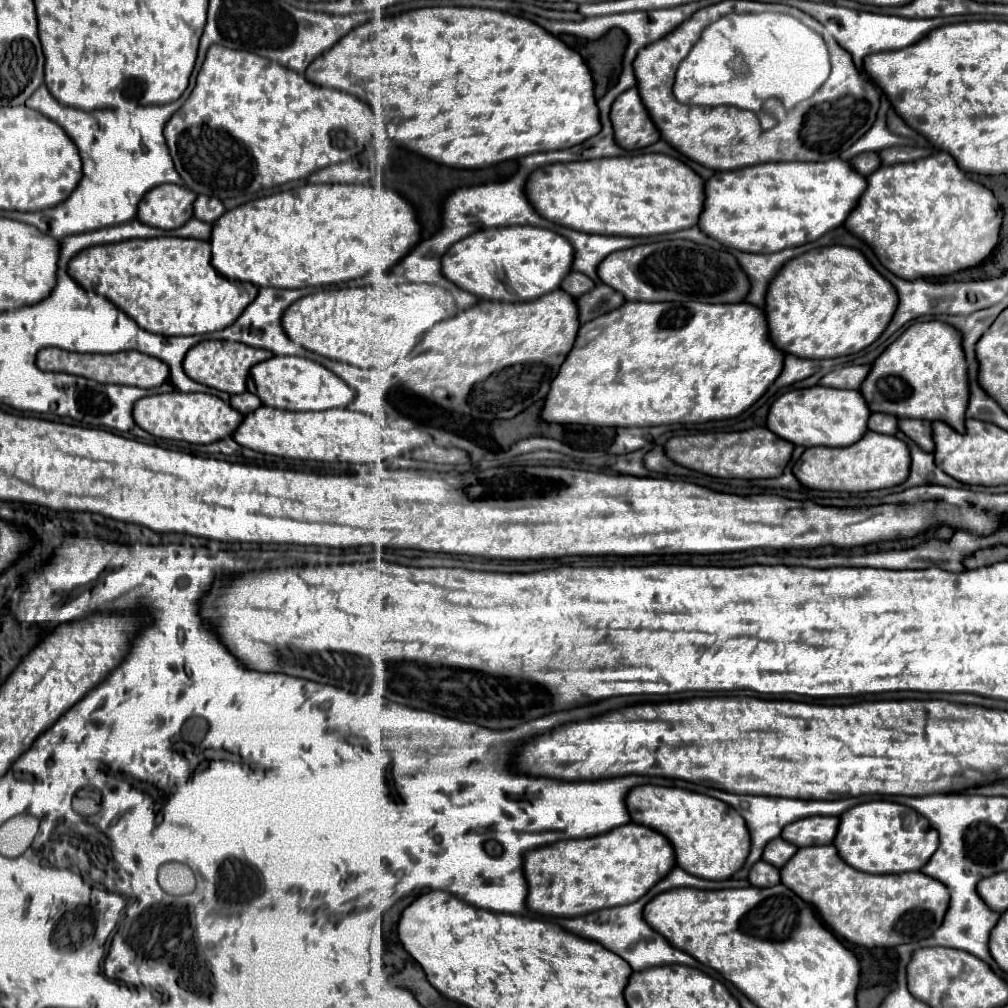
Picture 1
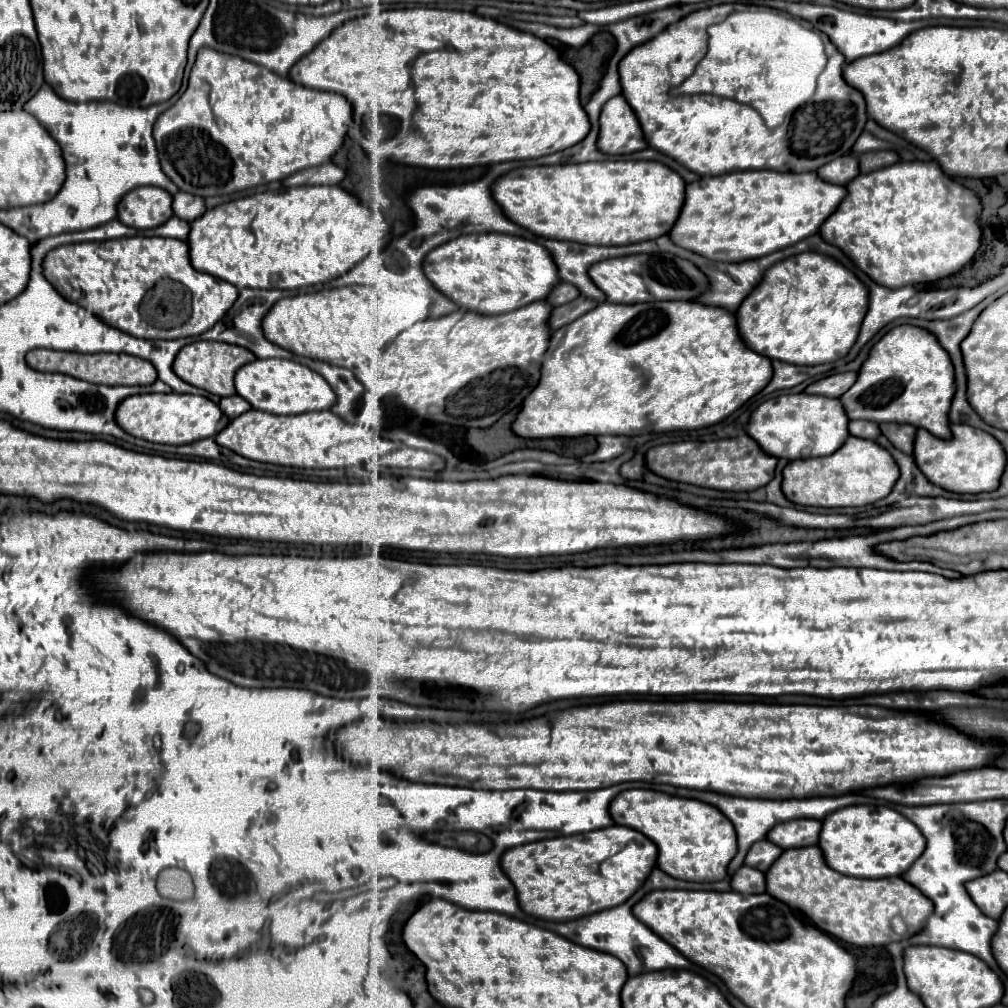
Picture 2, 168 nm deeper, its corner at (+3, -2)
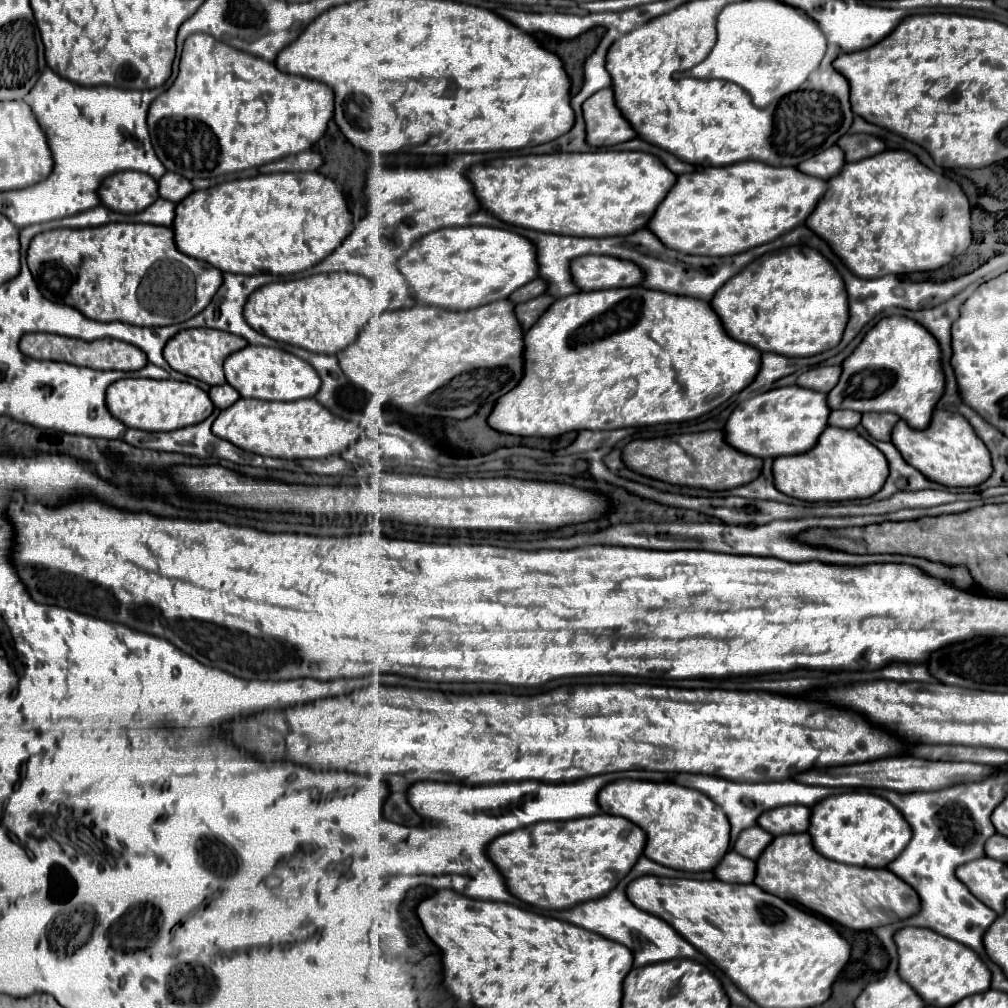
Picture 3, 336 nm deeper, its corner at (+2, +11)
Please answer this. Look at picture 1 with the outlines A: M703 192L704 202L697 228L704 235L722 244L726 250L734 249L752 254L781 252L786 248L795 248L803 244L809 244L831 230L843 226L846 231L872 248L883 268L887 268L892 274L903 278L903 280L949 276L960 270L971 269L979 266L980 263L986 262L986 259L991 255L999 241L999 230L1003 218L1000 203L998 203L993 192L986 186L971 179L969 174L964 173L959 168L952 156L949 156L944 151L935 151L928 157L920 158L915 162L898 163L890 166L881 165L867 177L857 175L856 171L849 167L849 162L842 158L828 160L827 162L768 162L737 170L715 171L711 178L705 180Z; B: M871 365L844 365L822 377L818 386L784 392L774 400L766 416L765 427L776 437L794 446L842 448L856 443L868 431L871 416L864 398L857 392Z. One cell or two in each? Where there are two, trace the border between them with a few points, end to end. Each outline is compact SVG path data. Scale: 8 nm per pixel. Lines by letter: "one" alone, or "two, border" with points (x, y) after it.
A: two, border (866, 177), (863, 192), (843, 221), (843, 225)
B: two, border (818, 385), (837, 387), (856, 390)

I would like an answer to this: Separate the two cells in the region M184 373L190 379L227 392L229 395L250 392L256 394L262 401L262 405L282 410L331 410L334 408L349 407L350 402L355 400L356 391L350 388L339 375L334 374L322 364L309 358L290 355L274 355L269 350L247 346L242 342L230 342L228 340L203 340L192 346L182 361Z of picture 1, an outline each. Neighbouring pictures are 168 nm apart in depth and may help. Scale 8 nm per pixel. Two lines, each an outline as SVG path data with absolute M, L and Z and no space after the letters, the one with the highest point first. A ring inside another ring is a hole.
M219 339L203 340L186 352L182 368L190 379L199 382L199 384L215 388L220 392L227 392L229 395L236 395L247 392L246 383L250 369L254 365L272 358L272 356L274 354L269 350L247 346L242 342Z
M274 355L250 369L246 383L247 392L256 394L262 405L282 410L331 410L349 407L356 391L339 375L309 358Z

